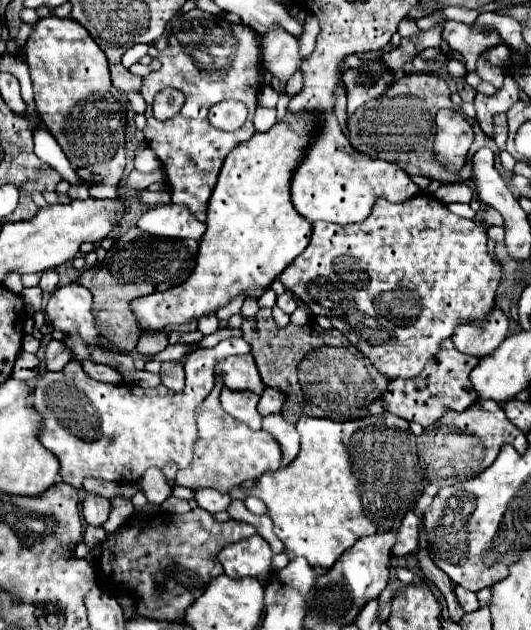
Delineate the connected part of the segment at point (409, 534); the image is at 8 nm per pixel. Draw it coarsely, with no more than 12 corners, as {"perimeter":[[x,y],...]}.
{"perimeter":[[407,512],[397,532],[393,556],[417,550],[421,518]]}

